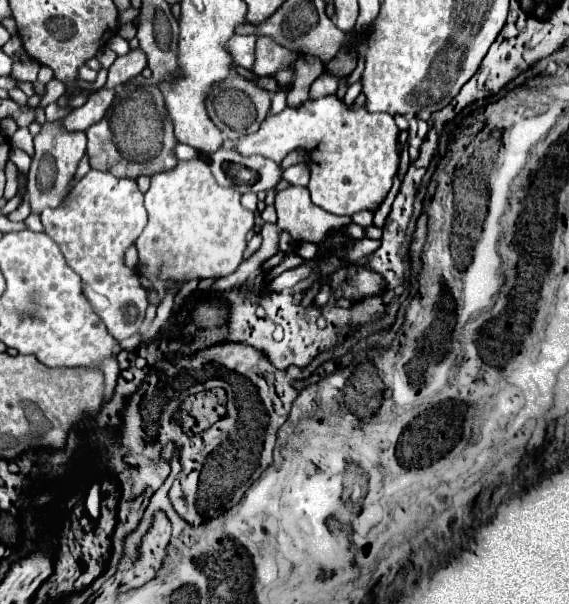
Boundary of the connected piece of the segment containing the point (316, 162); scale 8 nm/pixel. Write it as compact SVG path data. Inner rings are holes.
M338 96L306 100L300 108L270 114L260 130L238 138L232 148L242 156L266 156L282 162L290 150L304 150L310 158L310 198L332 214L352 216L360 210L376 212L392 188L398 172L398 126L390 114L370 114L350 108ZM314 152L318 152L314 156Z

